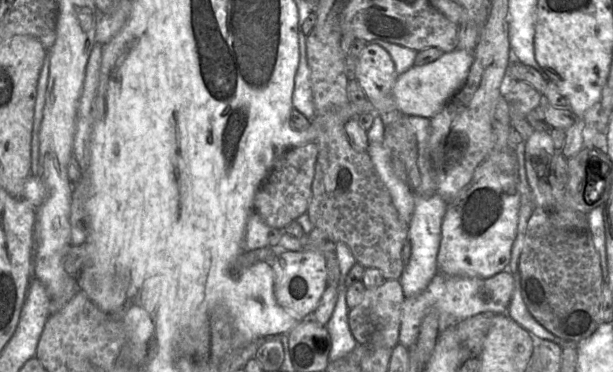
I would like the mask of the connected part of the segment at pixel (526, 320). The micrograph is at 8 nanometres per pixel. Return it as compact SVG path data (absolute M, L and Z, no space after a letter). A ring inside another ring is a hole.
M519 270L514 272L512 276L514 291L506 315L539 339L552 341L562 348L577 346L576 342L569 342L550 333L530 314L521 292Z

